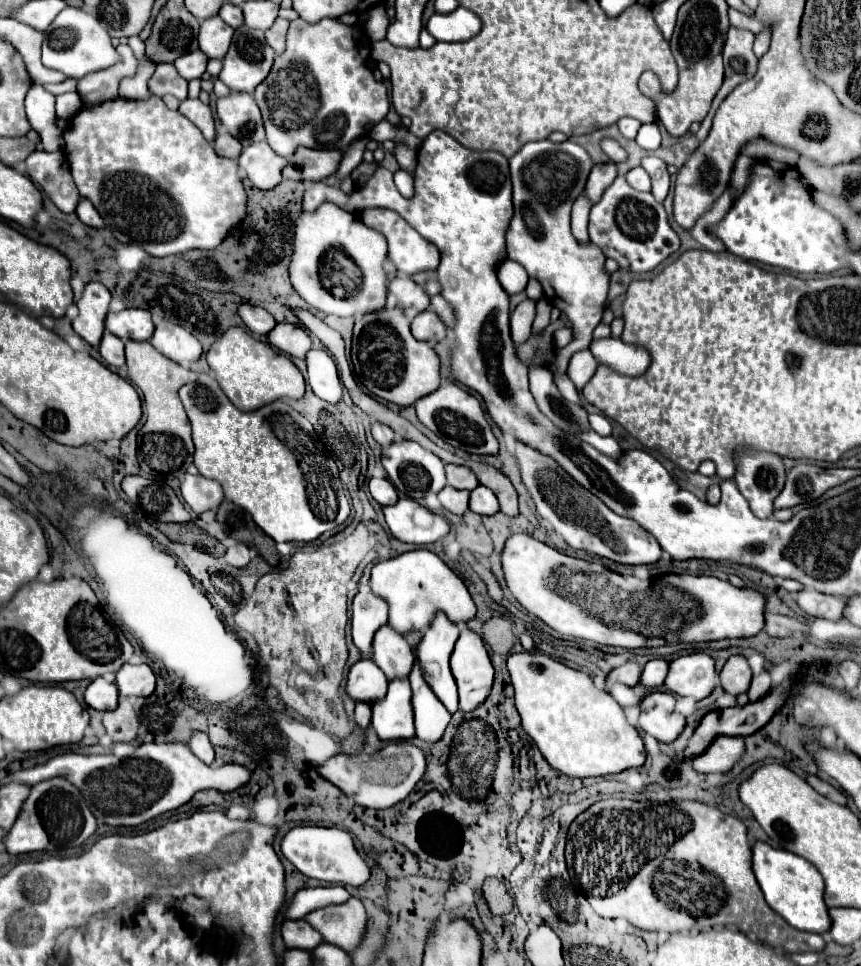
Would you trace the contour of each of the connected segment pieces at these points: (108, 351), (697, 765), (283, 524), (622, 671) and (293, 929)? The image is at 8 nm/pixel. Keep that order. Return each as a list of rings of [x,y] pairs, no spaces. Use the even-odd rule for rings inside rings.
[[[104,332],[100,342],[100,354],[110,366],[122,366],[124,364],[124,344],[118,336]]]
[[[716,736],[702,754],[692,758],[692,766],[702,774],[728,772],[740,760],[742,754],[744,754],[742,736]]]
[[[200,374],[196,382],[184,384],[180,388],[180,400],[192,424],[192,440],[196,448],[194,466],[202,476],[218,480],[224,488],[224,496],[236,506],[250,512],[254,522],[274,542],[286,540],[310,542],[316,540],[326,530],[334,530],[336,526],[346,522],[350,506],[348,502],[344,502],[346,496],[342,498],[340,506],[340,494],[336,516],[332,520],[320,520],[312,512],[298,462],[294,454],[272,432],[270,422],[262,414],[264,410],[254,412],[238,410],[226,398],[222,388],[210,374]]]
[[[626,662],[608,674],[606,688],[610,688],[614,682],[622,682],[626,686],[636,686],[640,682],[640,674],[642,674],[642,666],[638,662]]]
[[[286,920],[282,924],[282,938],[288,948],[312,950],[324,942],[322,934],[316,928],[310,928],[306,920]]]

